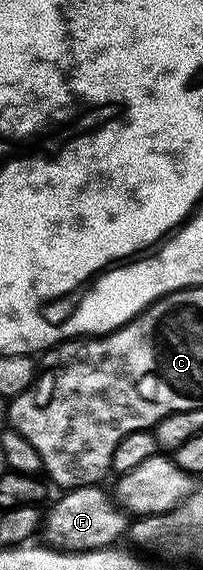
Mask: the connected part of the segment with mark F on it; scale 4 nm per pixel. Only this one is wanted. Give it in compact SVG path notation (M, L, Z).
M103 486L73 487L42 519L42 539L47 546L66 552L102 551L111 548L120 538L125 538L130 527L130 515L111 494L103 491Z

